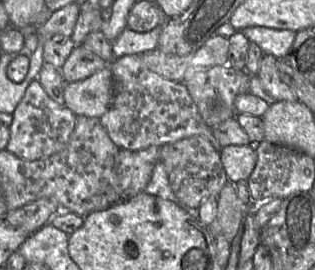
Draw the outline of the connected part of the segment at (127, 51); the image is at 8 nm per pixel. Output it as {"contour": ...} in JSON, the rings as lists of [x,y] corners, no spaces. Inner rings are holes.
{"contour":[[[158,25],[146,33],[135,32],[125,28],[122,33],[111,42],[114,59],[124,55],[143,54],[144,52],[158,48],[158,40],[163,25]]]}

